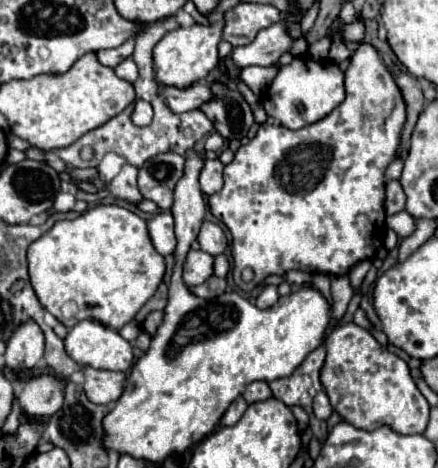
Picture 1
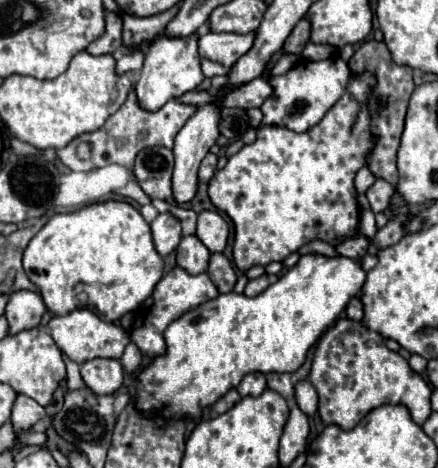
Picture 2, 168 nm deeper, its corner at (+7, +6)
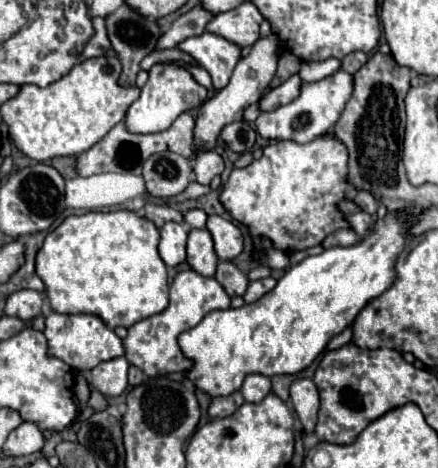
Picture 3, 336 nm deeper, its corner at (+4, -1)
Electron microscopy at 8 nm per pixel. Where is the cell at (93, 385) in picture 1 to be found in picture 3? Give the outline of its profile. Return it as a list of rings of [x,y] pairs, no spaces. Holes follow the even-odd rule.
[[[125,357],[103,361],[91,369],[91,387],[101,391],[105,397],[121,395],[127,389],[127,369],[129,361]]]

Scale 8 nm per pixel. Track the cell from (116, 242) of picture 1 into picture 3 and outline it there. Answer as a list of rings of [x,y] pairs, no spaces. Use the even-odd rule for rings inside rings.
[[[129,210],[89,211],[67,217],[51,231],[37,253],[37,275],[45,283],[49,303],[59,313],[87,313],[105,321],[107,327],[131,327],[151,315],[163,313],[169,305],[169,279],[163,259],[159,257],[159,229],[145,217]]]

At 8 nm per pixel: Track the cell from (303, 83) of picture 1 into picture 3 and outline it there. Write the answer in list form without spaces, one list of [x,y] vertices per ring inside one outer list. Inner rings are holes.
[[[339,69],[335,75],[325,77],[323,81],[303,83],[301,95],[295,101],[279,107],[275,111],[261,113],[255,121],[255,127],[261,137],[271,139],[271,141],[291,139],[295,143],[309,143],[321,135],[327,135],[333,129],[333,125],[339,121],[343,107],[349,101],[351,93],[353,93],[353,77],[349,73],[345,73],[343,69]]]

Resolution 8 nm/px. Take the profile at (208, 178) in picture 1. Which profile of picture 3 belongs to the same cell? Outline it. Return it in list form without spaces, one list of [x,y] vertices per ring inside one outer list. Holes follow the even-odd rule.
[[[197,151],[197,163],[195,163],[195,177],[197,177],[197,183],[201,185],[209,185],[211,179],[215,175],[221,175],[223,169],[225,169],[225,163],[223,163],[223,157],[215,151]]]

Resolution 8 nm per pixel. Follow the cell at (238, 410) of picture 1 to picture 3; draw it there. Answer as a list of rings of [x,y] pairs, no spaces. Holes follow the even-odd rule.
[[[239,391],[225,395],[225,397],[215,397],[215,399],[211,399],[211,405],[209,405],[209,417],[227,417],[227,415],[235,413],[243,403],[245,403],[245,399]]]

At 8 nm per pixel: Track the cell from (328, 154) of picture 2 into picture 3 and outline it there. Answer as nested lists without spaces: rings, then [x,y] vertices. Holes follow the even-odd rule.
[[[319,137],[315,141],[309,141],[305,145],[295,141],[277,141],[263,149],[263,157],[253,161],[245,169],[233,169],[229,175],[229,181],[223,185],[221,203],[225,209],[241,223],[245,223],[253,235],[257,253],[263,255],[259,239],[269,237],[273,245],[285,253],[309,249],[313,245],[319,245],[329,233],[349,227],[343,219],[343,213],[337,207],[337,201],[343,199],[347,189],[347,149],[343,143],[335,143],[335,139]]]

